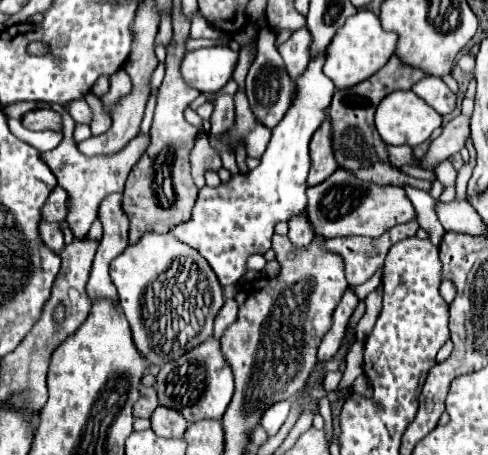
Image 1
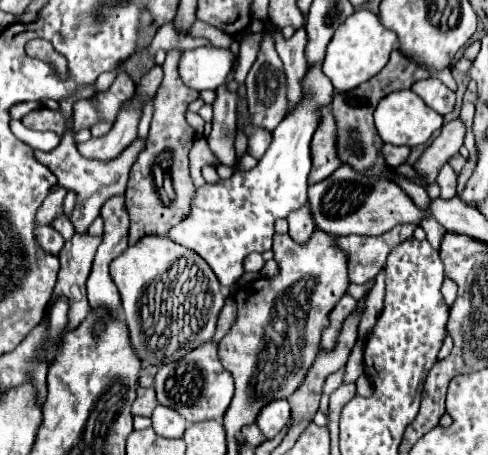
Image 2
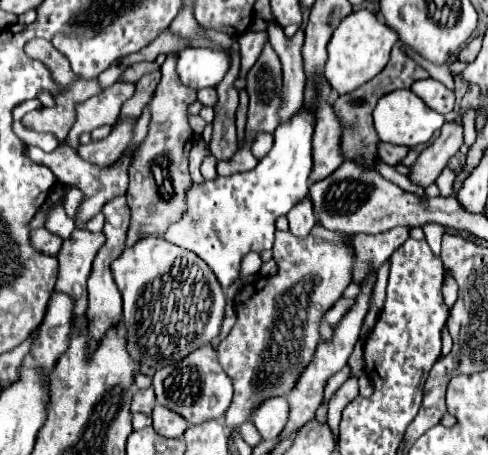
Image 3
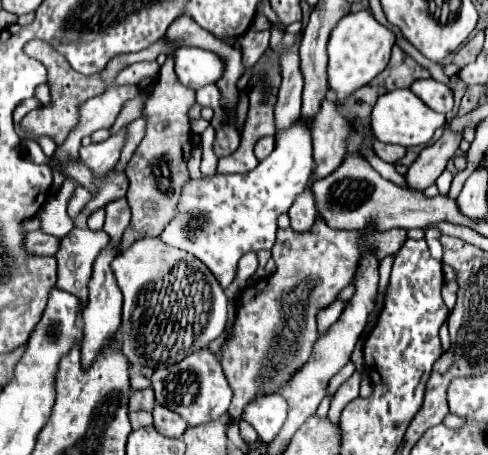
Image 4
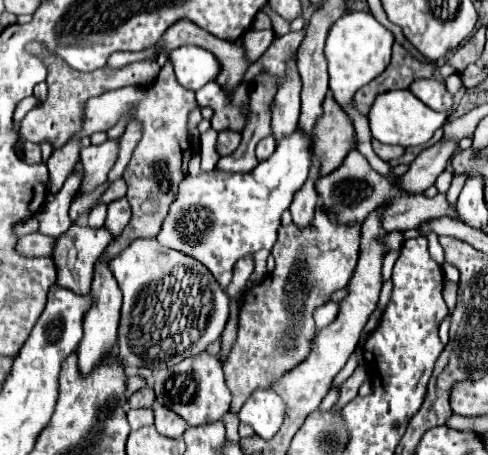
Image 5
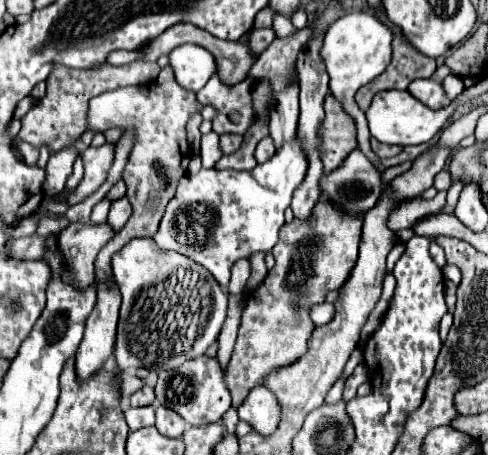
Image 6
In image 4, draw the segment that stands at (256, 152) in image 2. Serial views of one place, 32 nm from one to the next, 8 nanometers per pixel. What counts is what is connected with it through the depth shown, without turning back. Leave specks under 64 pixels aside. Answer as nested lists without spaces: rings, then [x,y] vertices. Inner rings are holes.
[[[262,136],[254,146],[254,154],[258,160],[264,160],[272,152],[272,148],[274,148],[274,136]]]

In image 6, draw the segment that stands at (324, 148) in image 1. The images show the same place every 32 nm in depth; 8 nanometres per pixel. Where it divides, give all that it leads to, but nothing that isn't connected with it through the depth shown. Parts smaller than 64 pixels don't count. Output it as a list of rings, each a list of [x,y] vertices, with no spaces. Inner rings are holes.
[[[328,94],[324,100],[324,120],[320,126],[320,158],[324,164],[324,172],[336,170],[344,158],[358,146],[356,142],[356,126],[354,120],[342,110],[342,104]]]

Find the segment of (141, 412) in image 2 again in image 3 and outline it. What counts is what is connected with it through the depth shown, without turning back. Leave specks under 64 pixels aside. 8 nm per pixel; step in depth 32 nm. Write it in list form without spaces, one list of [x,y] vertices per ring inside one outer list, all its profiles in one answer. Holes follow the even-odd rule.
[[[154,388],[138,390],[138,392],[134,394],[134,400],[132,400],[132,412],[152,414],[154,404],[156,404],[156,398],[154,398]]]

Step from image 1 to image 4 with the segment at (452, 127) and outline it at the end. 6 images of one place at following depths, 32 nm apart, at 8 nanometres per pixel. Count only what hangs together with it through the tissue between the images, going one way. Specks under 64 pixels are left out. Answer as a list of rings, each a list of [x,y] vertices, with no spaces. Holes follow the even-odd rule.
[[[444,124],[442,136],[432,146],[424,148],[416,158],[416,162],[408,168],[406,180],[410,188],[424,190],[430,184],[434,184],[436,178],[446,168],[446,162],[458,152],[460,142],[462,142],[462,134],[454,132],[448,124]]]

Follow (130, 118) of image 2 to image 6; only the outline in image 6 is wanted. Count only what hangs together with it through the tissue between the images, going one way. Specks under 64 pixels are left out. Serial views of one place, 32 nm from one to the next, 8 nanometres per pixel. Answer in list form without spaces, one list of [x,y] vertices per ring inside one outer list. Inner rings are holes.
[[[104,144],[100,148],[84,148],[82,150],[82,162],[84,162],[84,178],[78,184],[76,190],[70,192],[68,204],[76,204],[96,192],[100,184],[106,180],[106,174],[114,162],[114,144]]]

